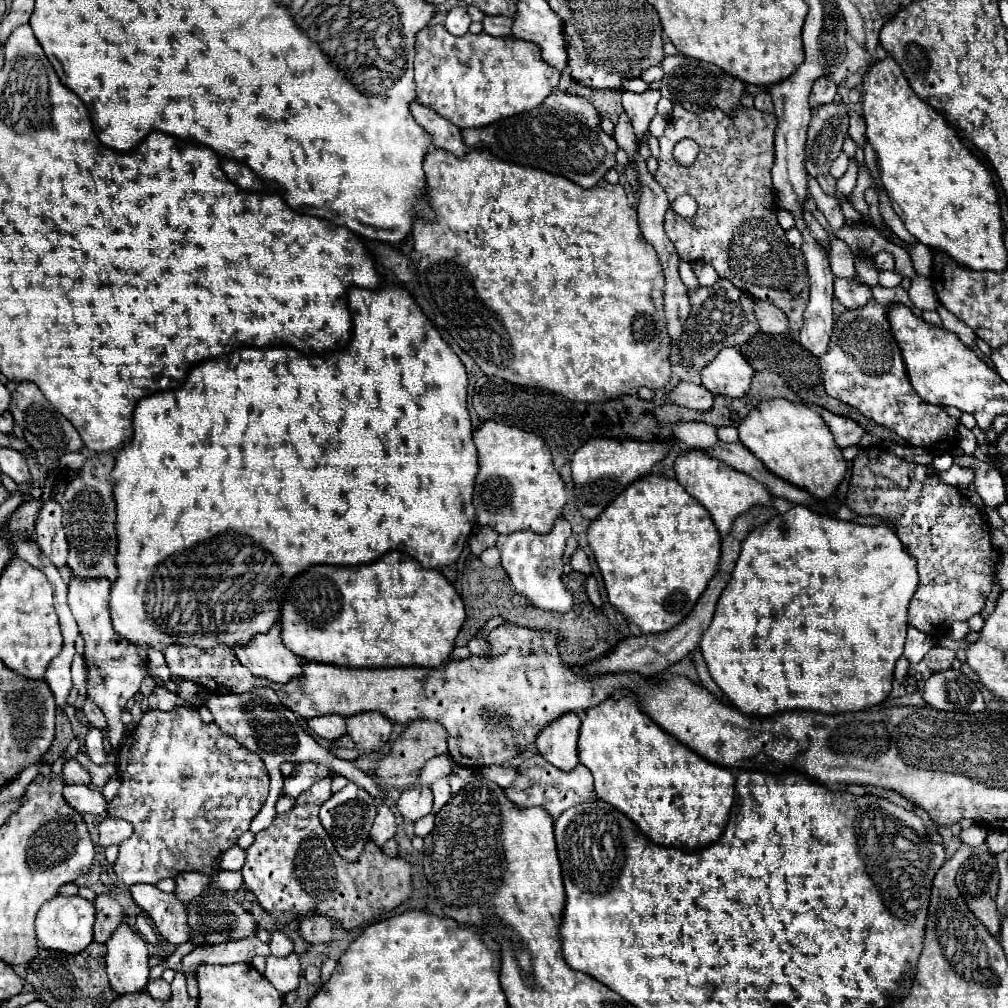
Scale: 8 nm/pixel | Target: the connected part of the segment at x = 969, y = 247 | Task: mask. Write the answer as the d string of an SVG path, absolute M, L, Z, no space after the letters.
M891 56L877 60L865 72L861 104L867 138L877 154L879 178L905 228L921 244L945 250L953 260L971 270L1003 272L1007 264L1007 250L1003 246L1001 210L997 206L997 190L987 168L961 144L957 132L945 122L945 118L911 92L911 86Z

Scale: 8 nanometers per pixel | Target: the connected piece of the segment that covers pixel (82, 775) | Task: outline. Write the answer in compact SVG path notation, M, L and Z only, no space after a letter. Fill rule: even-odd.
M65 762L65 766L63 766L63 780L67 784L89 784L91 776L79 762Z

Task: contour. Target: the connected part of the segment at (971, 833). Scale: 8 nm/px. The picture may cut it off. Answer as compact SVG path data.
M973 824L971 828L961 832L961 840L965 844L969 844L969 846L979 846L985 840L985 836L987 836L987 830L983 826L979 826L979 824Z

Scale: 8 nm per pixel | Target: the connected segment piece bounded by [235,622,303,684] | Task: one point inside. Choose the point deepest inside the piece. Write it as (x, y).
(265, 655)

